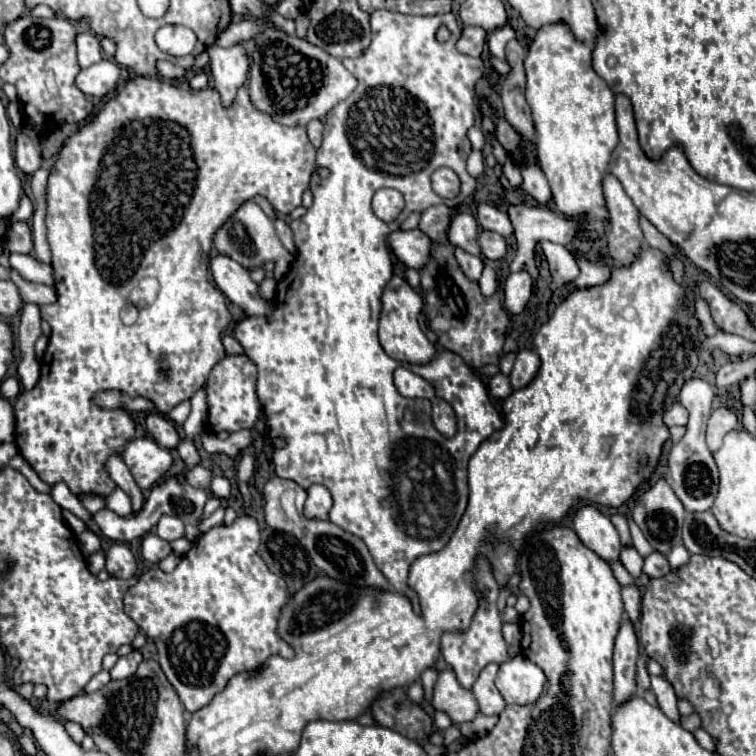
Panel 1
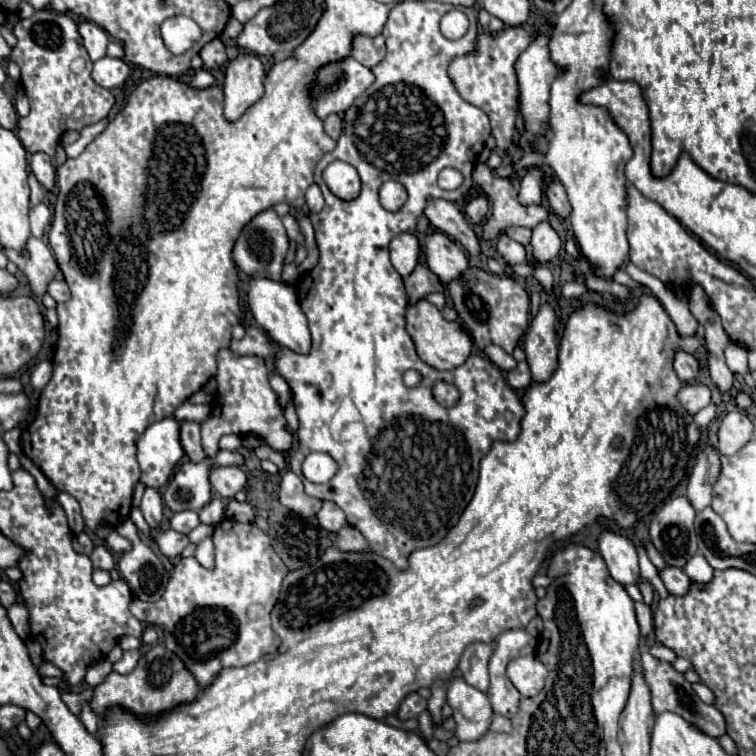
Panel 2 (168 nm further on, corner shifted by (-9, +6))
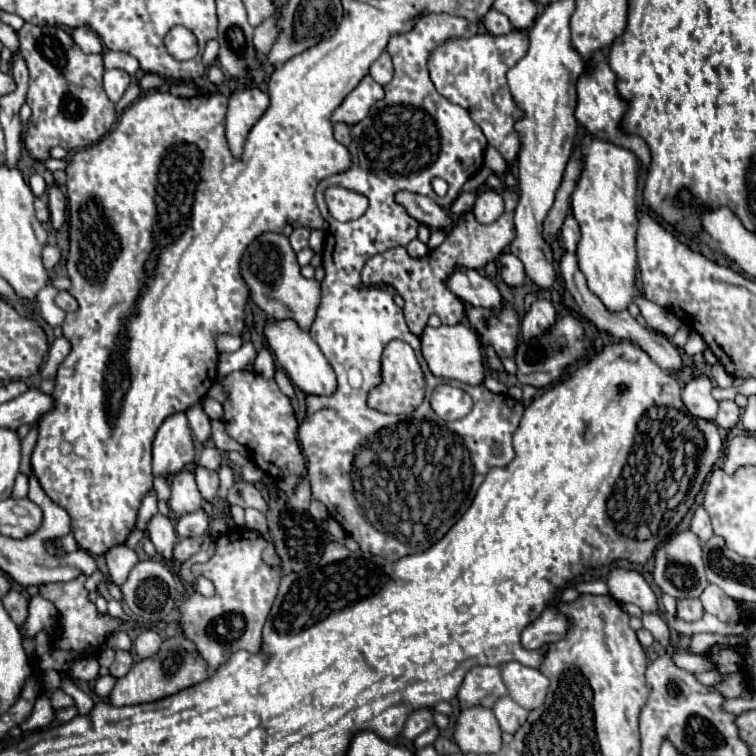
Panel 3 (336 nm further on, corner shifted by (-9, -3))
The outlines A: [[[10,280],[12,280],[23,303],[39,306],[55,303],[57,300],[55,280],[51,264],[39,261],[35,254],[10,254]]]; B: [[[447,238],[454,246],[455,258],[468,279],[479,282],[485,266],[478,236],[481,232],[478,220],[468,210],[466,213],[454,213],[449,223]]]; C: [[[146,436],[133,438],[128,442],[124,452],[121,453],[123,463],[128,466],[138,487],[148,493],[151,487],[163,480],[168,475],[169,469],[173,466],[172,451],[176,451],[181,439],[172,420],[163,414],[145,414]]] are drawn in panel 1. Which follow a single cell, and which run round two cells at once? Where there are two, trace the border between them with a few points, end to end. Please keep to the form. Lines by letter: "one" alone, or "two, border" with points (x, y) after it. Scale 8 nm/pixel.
A: two, border (10, 269), (14, 269), (26, 281), (54, 286)
B: two, border (454, 246), (459, 246), (471, 254), (482, 257)
C: two, border (147, 435), (150, 435), (171, 451)

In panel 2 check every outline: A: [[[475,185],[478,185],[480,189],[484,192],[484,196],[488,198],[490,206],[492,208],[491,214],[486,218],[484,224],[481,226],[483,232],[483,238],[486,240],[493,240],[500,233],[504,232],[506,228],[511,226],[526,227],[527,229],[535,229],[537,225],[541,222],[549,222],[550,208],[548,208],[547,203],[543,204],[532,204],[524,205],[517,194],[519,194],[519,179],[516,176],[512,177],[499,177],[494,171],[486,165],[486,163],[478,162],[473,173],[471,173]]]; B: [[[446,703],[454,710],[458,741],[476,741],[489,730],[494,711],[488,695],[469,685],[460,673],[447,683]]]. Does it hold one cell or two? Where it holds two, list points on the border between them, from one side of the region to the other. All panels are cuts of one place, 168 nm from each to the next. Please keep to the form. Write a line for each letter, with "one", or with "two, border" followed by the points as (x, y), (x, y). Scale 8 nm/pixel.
A: one
B: one

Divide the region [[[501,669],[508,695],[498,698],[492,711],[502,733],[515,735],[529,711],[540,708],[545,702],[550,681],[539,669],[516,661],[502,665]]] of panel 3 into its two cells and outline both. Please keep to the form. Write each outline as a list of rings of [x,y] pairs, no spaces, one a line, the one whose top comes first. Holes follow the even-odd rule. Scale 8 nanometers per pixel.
[[[511,661],[501,666],[508,696],[525,710],[540,708],[545,702],[550,681],[537,668]]]
[[[508,695],[498,698],[492,711],[498,720],[498,726],[501,727],[502,733],[511,735],[515,735],[517,729],[525,723],[529,716],[529,711],[519,706]]]

